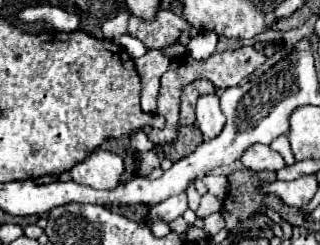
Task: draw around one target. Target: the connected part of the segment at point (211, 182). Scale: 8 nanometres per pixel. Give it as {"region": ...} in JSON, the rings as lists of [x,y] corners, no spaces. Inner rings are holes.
{"region":[[[205,175],[203,183],[207,185],[209,193],[213,193],[213,195],[217,195],[221,199],[227,195],[229,185],[227,185],[227,177],[225,175]]]}

